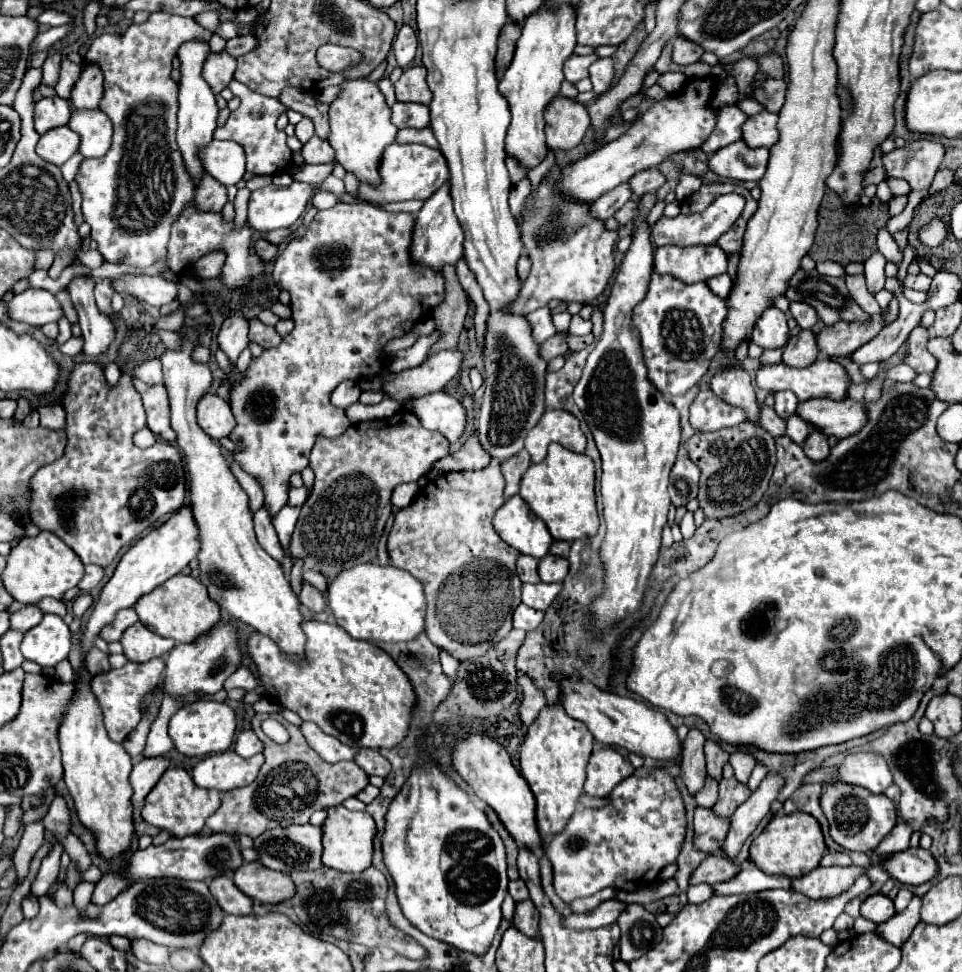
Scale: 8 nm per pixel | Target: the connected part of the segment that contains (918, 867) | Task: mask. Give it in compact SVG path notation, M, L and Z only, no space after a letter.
M910 847L908 851L898 851L896 855L892 855L892 859L884 859L882 867L892 879L906 885L922 885L930 881L938 871L932 853L922 847L916 849Z

